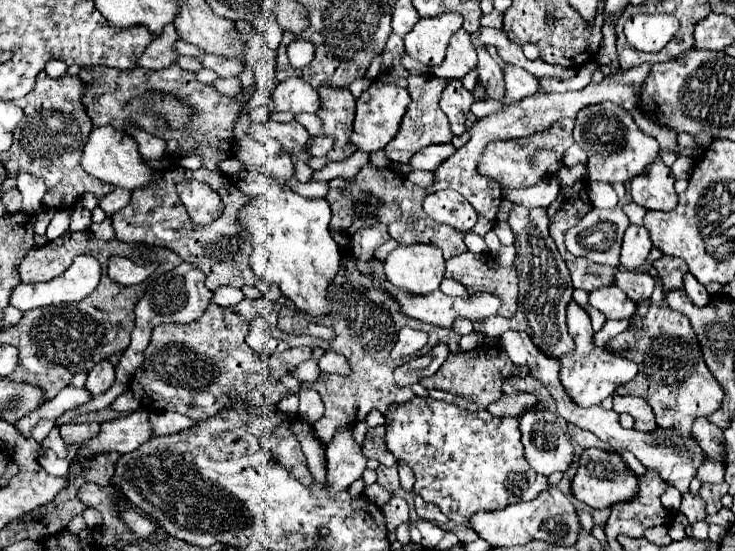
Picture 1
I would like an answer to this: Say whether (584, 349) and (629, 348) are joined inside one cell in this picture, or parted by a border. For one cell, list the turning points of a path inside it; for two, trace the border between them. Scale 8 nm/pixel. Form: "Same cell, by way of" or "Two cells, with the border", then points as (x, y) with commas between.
Two cells, with the border (605, 348), (607, 351), (616, 353), (626, 360), (634, 361), (634, 364), (637, 364), (638, 367), (637, 376), (632, 381), (618, 388)

